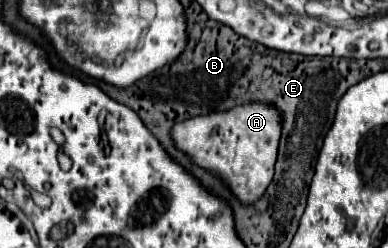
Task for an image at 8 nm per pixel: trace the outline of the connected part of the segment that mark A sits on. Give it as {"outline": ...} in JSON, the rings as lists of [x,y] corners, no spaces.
{"outline":[[[244,102],[220,114],[204,114],[200,118],[188,118],[184,122],[178,122],[172,128],[172,136],[176,146],[188,152],[198,166],[222,176],[230,184],[232,192],[240,198],[240,202],[252,204],[264,194],[274,176],[274,164],[278,158],[278,144],[280,144],[280,112],[274,110],[270,102]]]}

